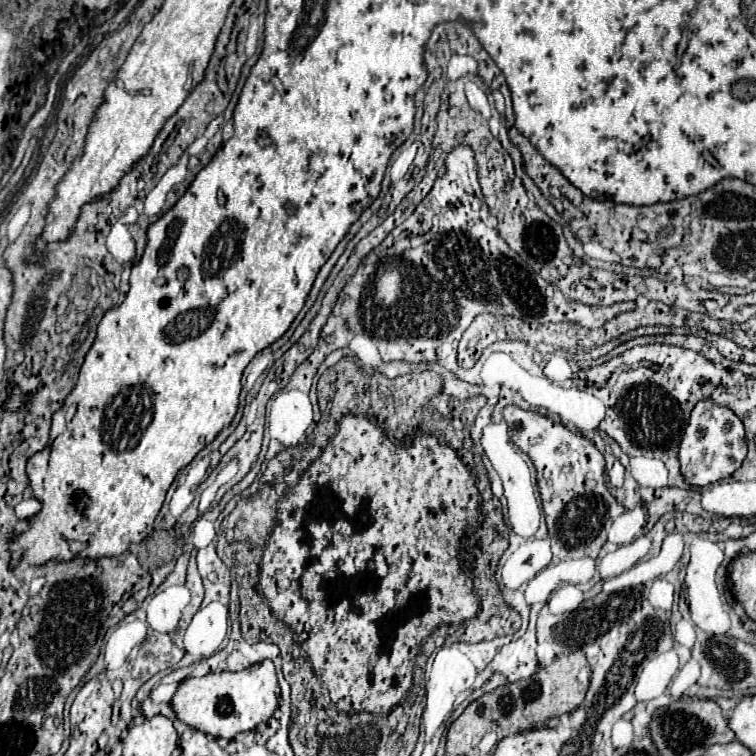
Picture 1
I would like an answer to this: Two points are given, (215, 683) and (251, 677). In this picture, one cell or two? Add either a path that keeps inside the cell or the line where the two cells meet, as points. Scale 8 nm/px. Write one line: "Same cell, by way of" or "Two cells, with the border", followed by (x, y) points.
Same cell, by way of (233, 683)

